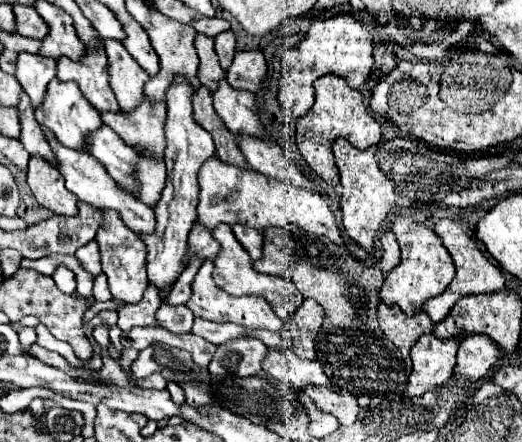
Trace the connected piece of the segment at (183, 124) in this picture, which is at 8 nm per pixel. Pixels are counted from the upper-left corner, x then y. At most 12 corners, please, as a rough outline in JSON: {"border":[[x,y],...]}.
{"border":[[194,87],[166,91],[166,189],[156,205],[148,281],[160,291],[184,269],[196,221],[198,171],[212,135],[192,117]]}

